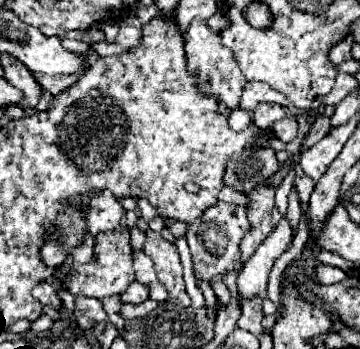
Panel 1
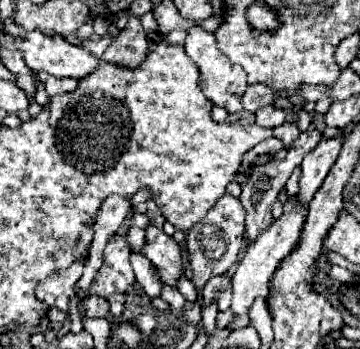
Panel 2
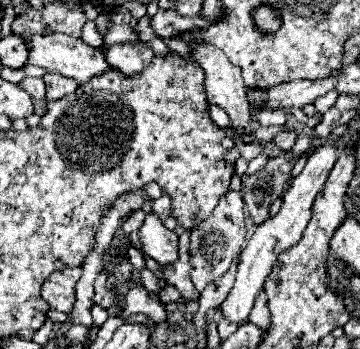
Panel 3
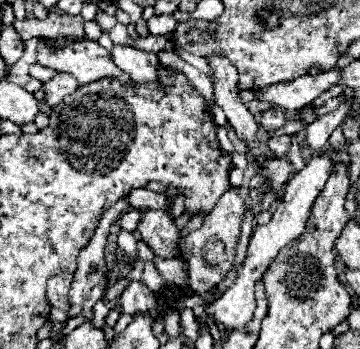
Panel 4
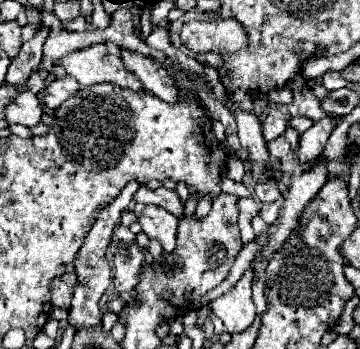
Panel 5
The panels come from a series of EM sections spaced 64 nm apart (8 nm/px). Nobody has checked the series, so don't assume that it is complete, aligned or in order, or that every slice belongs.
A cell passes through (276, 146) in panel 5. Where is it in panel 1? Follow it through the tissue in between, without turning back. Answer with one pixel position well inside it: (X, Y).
(287, 130)

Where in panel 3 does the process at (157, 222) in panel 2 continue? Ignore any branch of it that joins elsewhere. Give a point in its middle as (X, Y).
(163, 208)

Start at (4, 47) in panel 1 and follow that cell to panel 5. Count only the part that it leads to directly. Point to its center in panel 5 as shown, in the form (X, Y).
(94, 66)

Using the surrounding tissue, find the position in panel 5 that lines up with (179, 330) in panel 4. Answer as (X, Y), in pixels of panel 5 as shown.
(179, 330)

